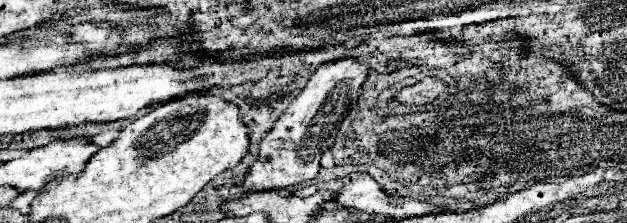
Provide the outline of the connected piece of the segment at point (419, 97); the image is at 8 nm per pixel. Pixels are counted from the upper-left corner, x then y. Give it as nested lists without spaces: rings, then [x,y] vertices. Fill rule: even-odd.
[[[424,78],[422,82],[402,88],[398,92],[398,102],[400,104],[410,104],[410,106],[418,106],[418,104],[426,104],[432,102],[436,96],[444,94],[448,88],[448,84],[444,84],[438,78]]]

